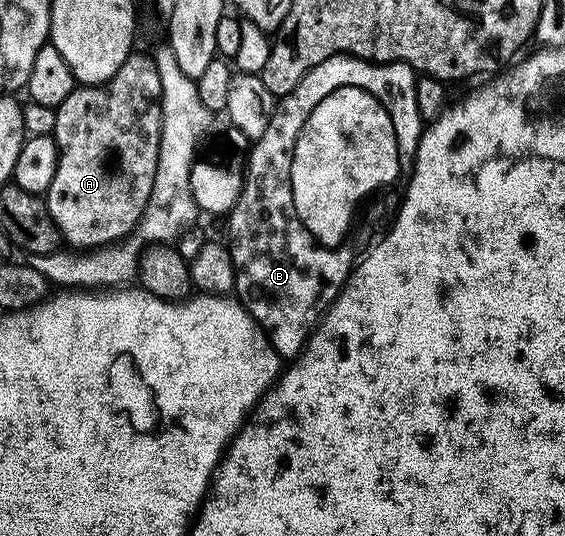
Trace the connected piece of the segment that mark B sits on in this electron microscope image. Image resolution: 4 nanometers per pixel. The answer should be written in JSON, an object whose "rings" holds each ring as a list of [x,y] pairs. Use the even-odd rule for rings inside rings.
{"rings":[[[332,56],[319,66],[315,66],[295,86],[293,92],[280,97],[276,101],[273,117],[267,122],[267,128],[258,140],[252,141],[249,152],[249,161],[243,164],[243,179],[241,181],[241,193],[235,202],[235,206],[227,213],[229,220],[229,240],[227,247],[233,259],[235,270],[235,296],[241,305],[248,310],[257,327],[262,328],[265,337],[271,342],[271,346],[277,355],[282,358],[296,358],[301,355],[309,333],[313,331],[318,319],[317,303],[321,295],[326,292],[329,298],[336,297],[337,293],[345,286],[350,272],[355,264],[353,258],[345,250],[335,251],[325,249],[316,243],[312,236],[305,236],[301,232],[301,224],[297,224],[297,216],[293,216],[293,200],[289,195],[289,165],[291,156],[295,152],[295,139],[297,128],[301,127],[306,112],[313,104],[322,101],[330,88],[334,86],[363,86],[375,94],[377,102],[386,107],[387,114],[394,118],[400,116],[419,117],[419,106],[415,106],[415,82],[417,76],[410,64],[378,64],[372,60],[359,60],[356,56]]]}

